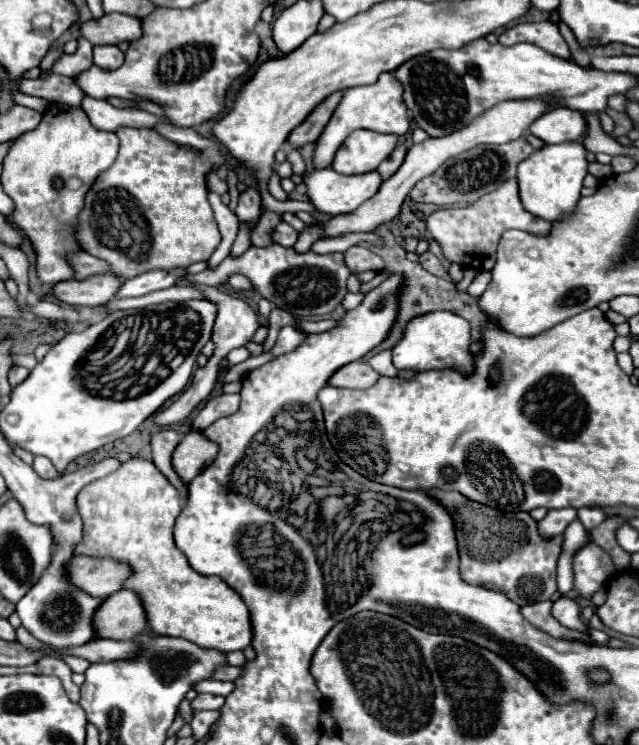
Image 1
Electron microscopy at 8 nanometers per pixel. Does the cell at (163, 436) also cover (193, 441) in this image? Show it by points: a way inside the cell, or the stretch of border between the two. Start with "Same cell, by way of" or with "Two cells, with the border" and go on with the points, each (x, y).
Two cells, with the border (181, 438), (181, 442), (178, 444), (176, 451), (173, 453), (172, 464), (174, 465), (176, 472), (180, 475), (180, 478), (187, 485)

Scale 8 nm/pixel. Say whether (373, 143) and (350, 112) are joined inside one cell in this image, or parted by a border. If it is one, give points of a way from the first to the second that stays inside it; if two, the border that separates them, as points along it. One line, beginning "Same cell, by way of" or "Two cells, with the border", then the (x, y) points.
Two cells, with the border (331, 167), (338, 148), (356, 130), (371, 130), (380, 134), (393, 134), (401, 139)

